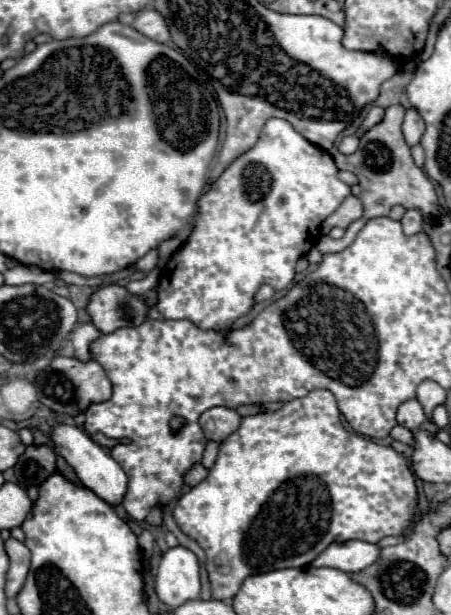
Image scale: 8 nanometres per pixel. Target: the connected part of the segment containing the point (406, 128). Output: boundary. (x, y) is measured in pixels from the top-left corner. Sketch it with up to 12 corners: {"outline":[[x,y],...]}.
{"outline":[[409,108],[403,118],[403,136],[409,146],[419,144],[425,122]]}

